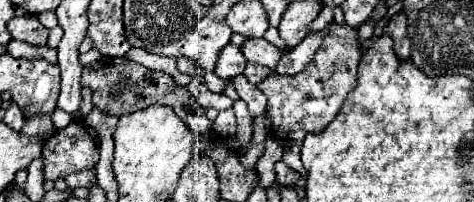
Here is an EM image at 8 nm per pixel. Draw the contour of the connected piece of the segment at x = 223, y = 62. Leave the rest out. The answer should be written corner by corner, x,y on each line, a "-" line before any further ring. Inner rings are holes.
227,44
227,46
223,48
223,52
219,54
219,64
217,64
217,68
215,68
215,74
217,74
219,78
231,80
231,78
235,78
237,74
243,72
245,64
247,64
247,60
245,60
245,56
241,54
239,46

